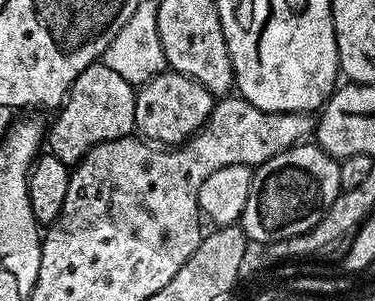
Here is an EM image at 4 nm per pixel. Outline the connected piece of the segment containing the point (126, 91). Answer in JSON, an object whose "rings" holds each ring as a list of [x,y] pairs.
{"rings":[[[99,61],[84,69],[80,77],[76,77],[74,86],[65,103],[62,104],[54,124],[48,127],[48,151],[55,155],[64,165],[73,168],[81,163],[82,158],[96,145],[107,143],[113,139],[124,139],[135,134],[134,118],[136,105],[135,87],[120,73],[108,69],[105,61]]]}

